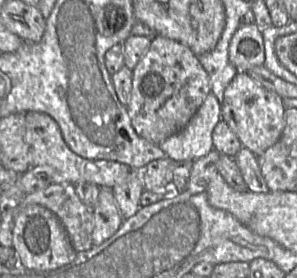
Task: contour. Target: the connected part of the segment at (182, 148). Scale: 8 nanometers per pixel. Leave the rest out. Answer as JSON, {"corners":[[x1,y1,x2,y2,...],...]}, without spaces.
{"corners":[[209,93,190,122,158,146,170,160,195,161,214,149,212,132,220,120,220,101]]}

